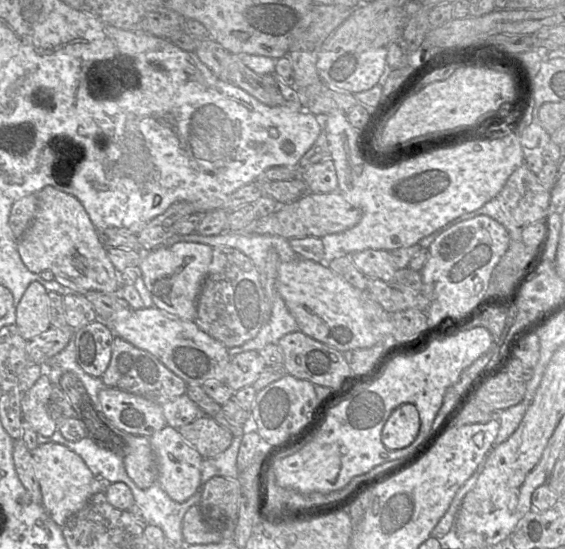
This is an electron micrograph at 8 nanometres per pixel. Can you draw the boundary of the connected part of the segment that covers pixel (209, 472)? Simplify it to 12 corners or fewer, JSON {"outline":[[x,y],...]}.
{"outline":[[242,437],[214,458],[204,459],[202,485],[215,476],[237,479]]}

